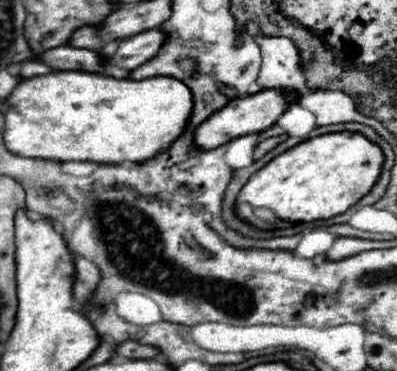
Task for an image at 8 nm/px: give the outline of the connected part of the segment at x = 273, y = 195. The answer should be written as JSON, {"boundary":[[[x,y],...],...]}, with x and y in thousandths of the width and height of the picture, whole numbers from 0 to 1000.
{"boundary":[[[854,356],[793,367],[728,399],[647,458],[592,539],[592,577],[602,593],[632,598],[632,566],[662,555],[723,598],[824,593],[899,550],[950,491],[960,447],[960,399],[914,361]]]}

